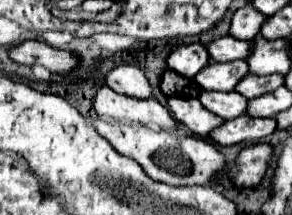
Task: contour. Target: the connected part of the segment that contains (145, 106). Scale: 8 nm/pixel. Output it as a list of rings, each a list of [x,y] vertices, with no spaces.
[[[101,86],[95,94],[93,106],[99,112],[99,116],[105,116],[105,118],[141,122],[141,124],[155,124],[163,130],[177,128],[177,120],[155,98],[137,100],[137,98],[121,96],[121,94],[113,92],[109,86]]]

